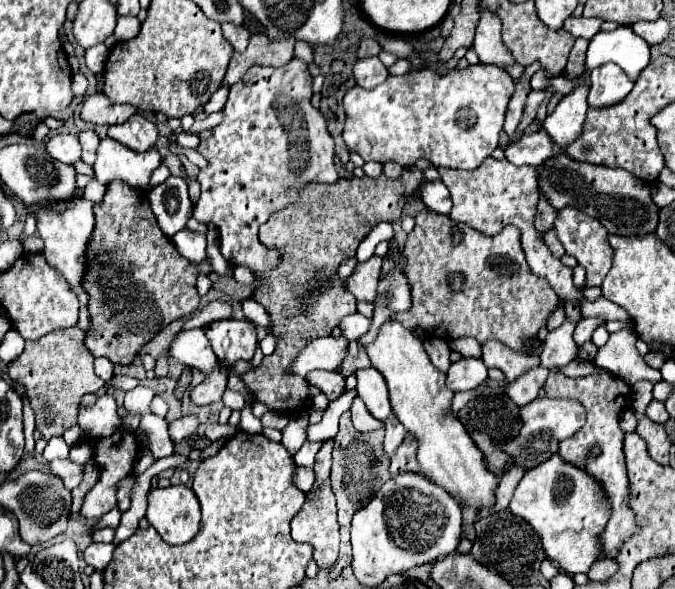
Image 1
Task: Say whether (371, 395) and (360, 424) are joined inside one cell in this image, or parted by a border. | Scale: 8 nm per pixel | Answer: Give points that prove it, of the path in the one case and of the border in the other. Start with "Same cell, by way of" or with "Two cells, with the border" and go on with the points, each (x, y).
Two cells, with the border (357, 396), (360, 397), (362, 401), (364, 401), (366, 407), (368, 408), (368, 411), (376, 419), (379, 419), (383, 422)

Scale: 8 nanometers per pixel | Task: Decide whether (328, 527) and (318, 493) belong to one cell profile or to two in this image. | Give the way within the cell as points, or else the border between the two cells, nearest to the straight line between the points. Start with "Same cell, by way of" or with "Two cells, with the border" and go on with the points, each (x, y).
Same cell, by way of (326, 510)

